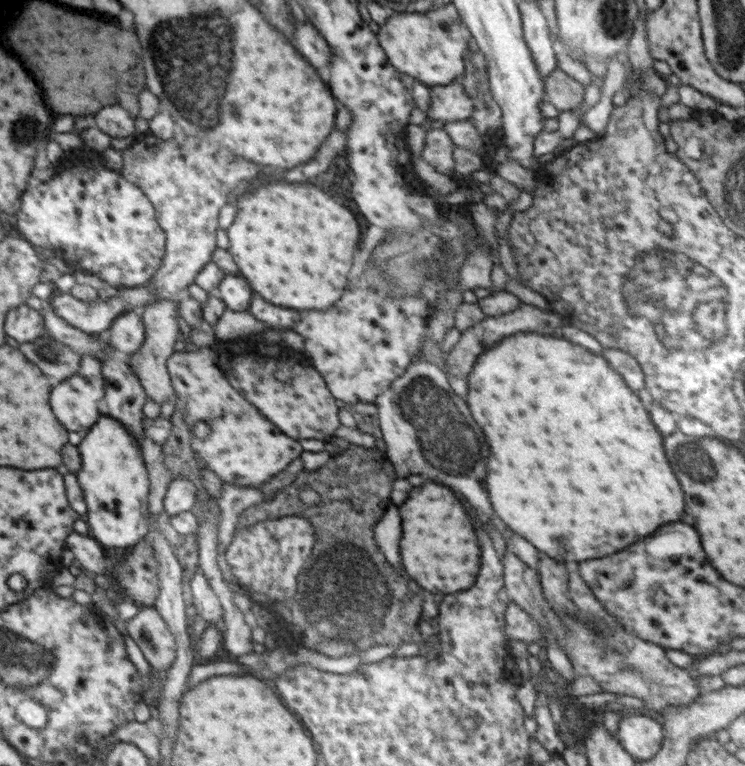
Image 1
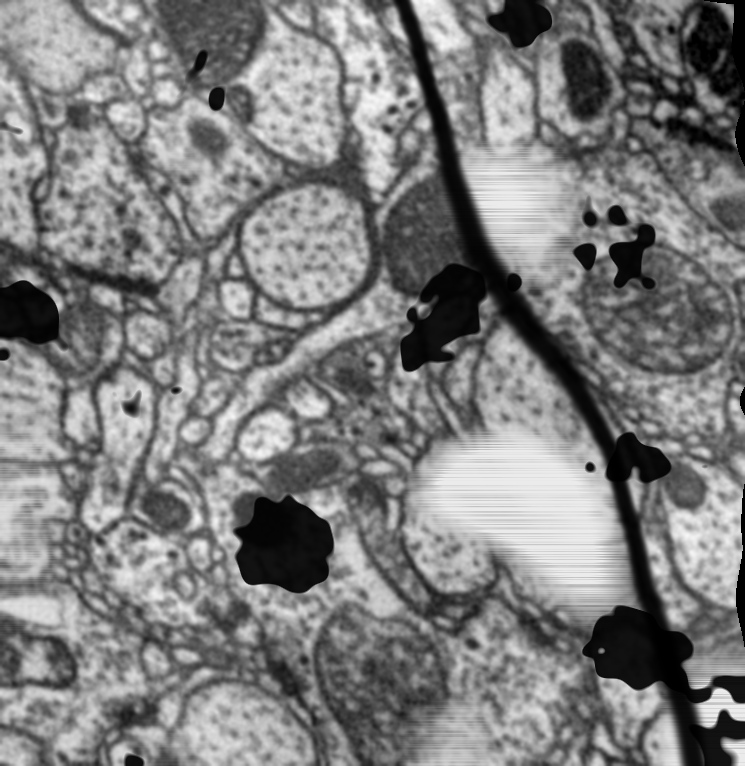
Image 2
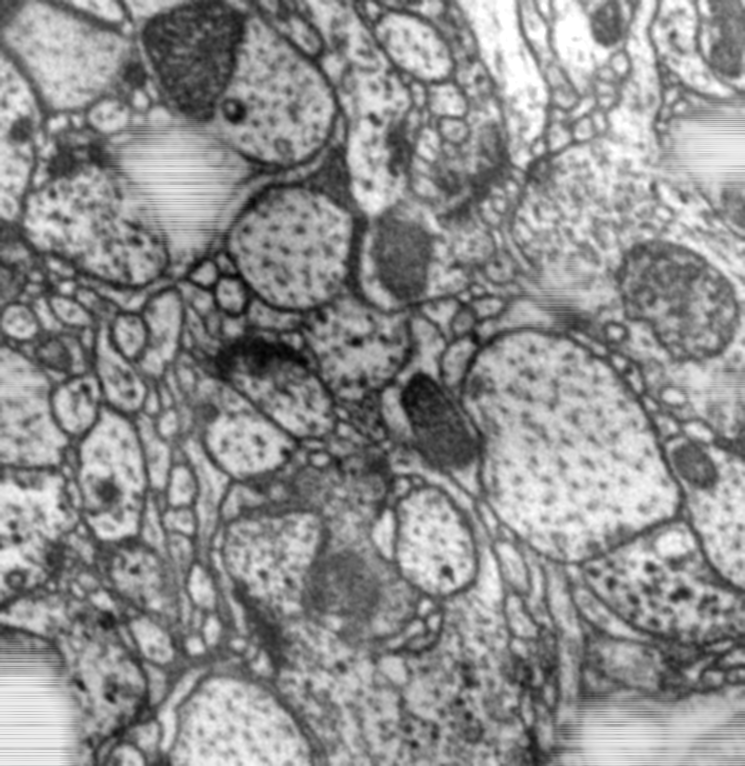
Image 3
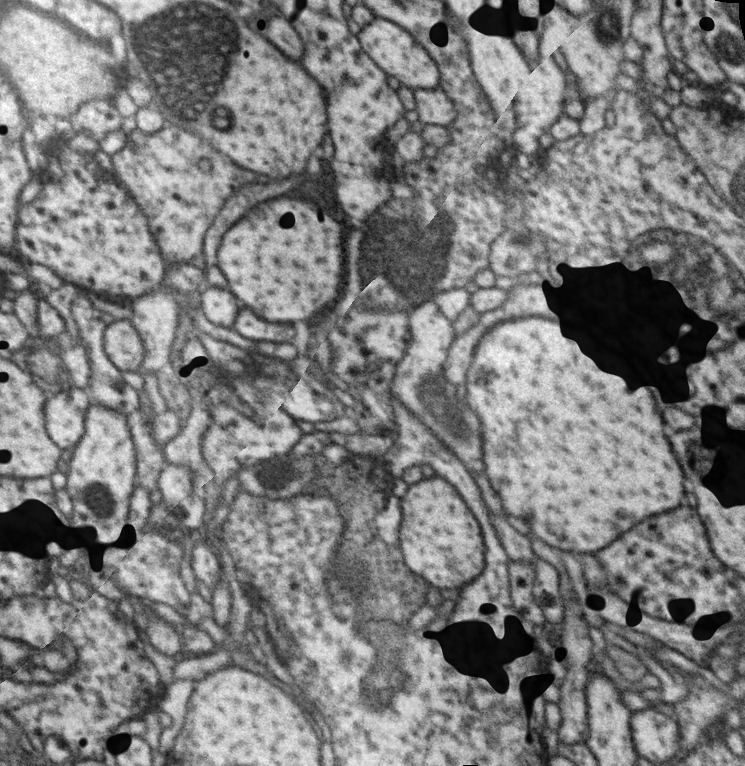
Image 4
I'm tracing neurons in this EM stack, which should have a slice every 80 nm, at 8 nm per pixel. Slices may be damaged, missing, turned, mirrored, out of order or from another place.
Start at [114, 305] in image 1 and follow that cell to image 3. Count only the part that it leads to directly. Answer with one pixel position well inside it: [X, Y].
[68, 310]

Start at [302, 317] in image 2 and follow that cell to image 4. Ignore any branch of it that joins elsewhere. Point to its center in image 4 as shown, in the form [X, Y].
[253, 329]

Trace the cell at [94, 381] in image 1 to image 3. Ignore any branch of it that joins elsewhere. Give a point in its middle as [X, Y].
[76, 405]

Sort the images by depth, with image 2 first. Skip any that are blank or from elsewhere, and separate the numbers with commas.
2, 4, 3, 1

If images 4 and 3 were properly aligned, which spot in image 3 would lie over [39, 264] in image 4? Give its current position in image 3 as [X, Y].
[48, 254]

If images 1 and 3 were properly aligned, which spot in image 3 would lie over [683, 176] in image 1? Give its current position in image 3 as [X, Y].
[683, 176]

